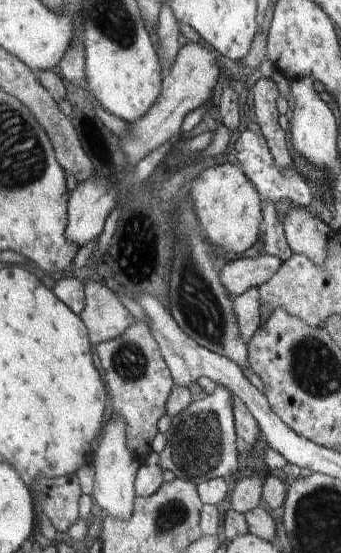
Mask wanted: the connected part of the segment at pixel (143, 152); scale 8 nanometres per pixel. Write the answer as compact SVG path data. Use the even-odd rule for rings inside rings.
M188 42L181 47L175 62L163 76L162 91L158 100L154 102L145 117L130 125L130 130L125 137L119 137L130 167L135 168L142 158L165 142L175 141L180 134L183 118L212 98L212 94L220 85L219 78L219 62L215 53L209 49L207 42L202 45Z

